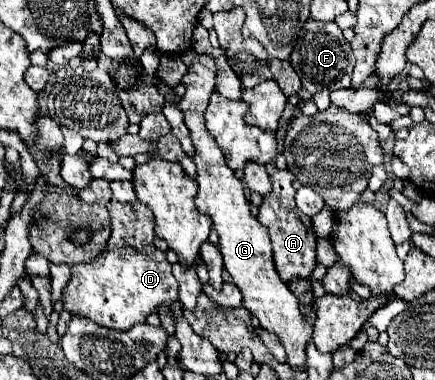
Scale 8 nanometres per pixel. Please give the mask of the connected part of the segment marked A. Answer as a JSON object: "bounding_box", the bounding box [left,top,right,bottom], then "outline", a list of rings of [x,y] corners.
{"bounding_box":[257,169,317,283],"outline":[[[287,169],[285,171],[275,171],[271,175],[271,181],[273,181],[273,189],[267,197],[263,197],[263,201],[259,206],[257,221],[269,229],[271,243],[273,243],[275,269],[277,269],[279,277],[285,283],[295,279],[295,277],[305,279],[305,277],[311,275],[311,271],[317,265],[317,255],[315,255],[317,237],[315,237],[315,231],[313,231],[311,217],[301,213],[299,207],[295,205],[295,189],[293,189],[295,175],[291,171],[287,171]]]}

